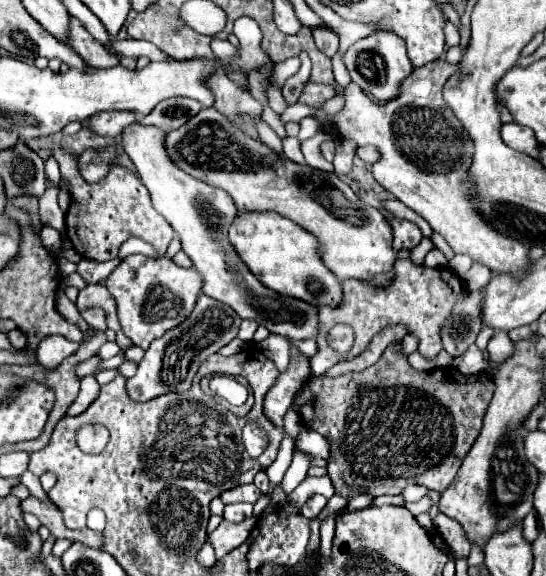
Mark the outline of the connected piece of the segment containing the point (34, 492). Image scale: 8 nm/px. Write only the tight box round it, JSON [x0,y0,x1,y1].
[21,470,49,500]

